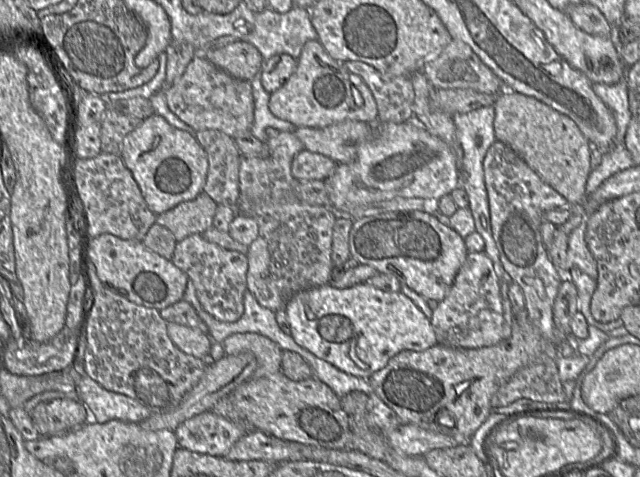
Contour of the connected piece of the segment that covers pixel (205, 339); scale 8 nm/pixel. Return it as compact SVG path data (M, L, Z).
M166 323L166 327L168 337L181 351L198 359L208 360L214 342L207 334L177 323Z

